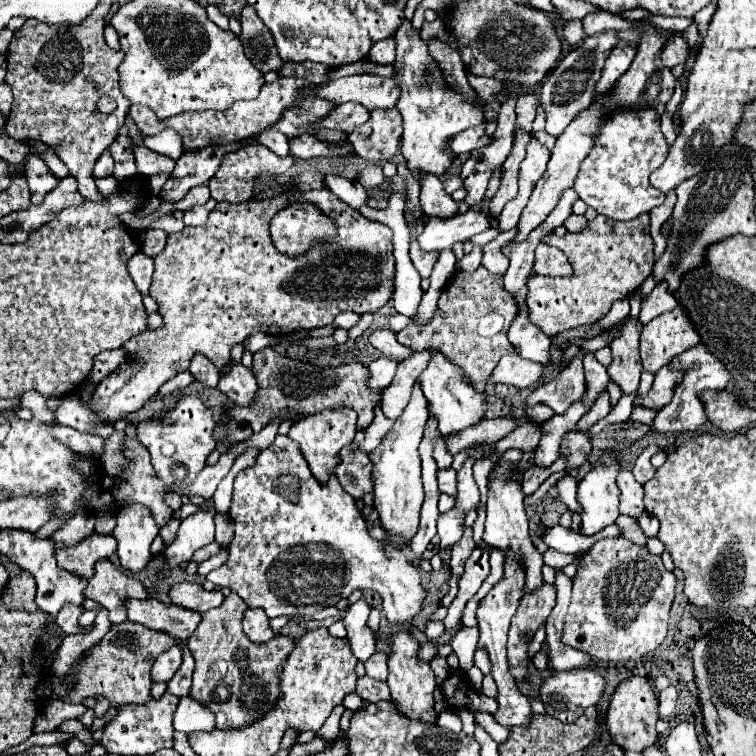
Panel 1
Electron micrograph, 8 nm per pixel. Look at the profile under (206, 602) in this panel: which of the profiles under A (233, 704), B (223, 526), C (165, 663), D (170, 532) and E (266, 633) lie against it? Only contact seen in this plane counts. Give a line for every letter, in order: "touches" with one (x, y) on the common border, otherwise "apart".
A: touches (214, 607)
B: apart
C: apart
D: apart
E: apart

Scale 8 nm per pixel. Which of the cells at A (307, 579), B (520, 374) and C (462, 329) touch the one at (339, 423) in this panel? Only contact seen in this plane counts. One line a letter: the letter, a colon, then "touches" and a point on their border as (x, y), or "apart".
A: touches (306, 461)
B: apart
C: apart

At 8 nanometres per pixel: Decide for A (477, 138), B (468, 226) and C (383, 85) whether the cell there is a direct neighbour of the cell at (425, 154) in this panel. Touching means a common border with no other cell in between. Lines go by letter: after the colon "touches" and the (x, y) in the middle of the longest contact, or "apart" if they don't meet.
A: touches (458, 133)
B: apart
C: touches (399, 90)

